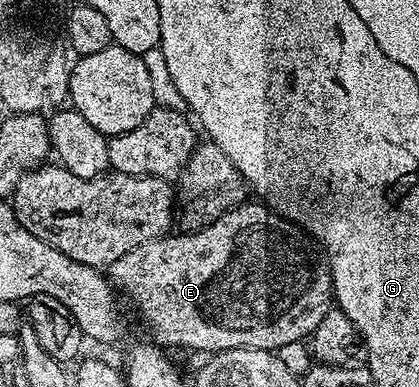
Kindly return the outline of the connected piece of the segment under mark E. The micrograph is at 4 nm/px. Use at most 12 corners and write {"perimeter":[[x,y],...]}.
{"perimeter":[[259,201],[106,274],[165,349],[279,352],[328,257]]}

